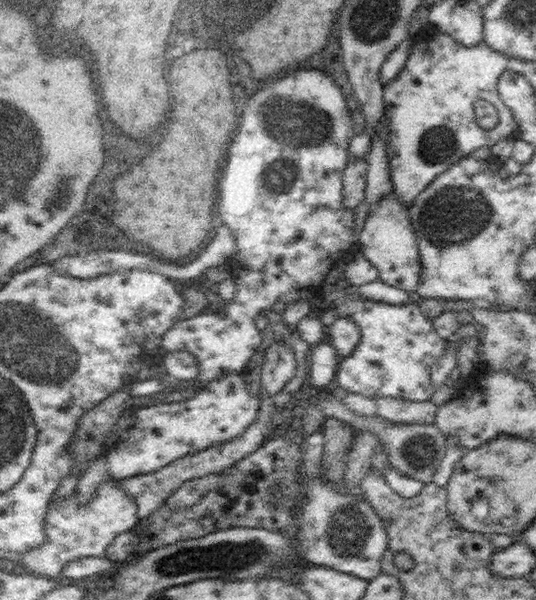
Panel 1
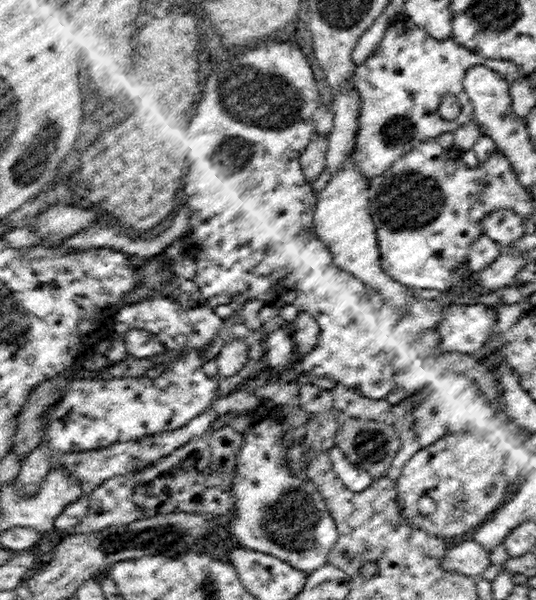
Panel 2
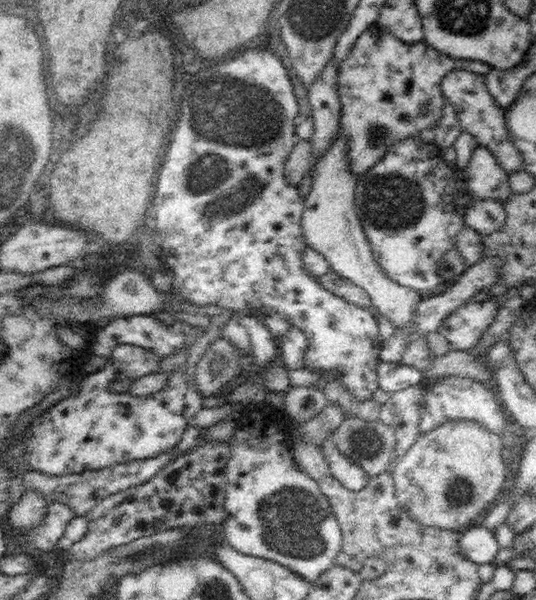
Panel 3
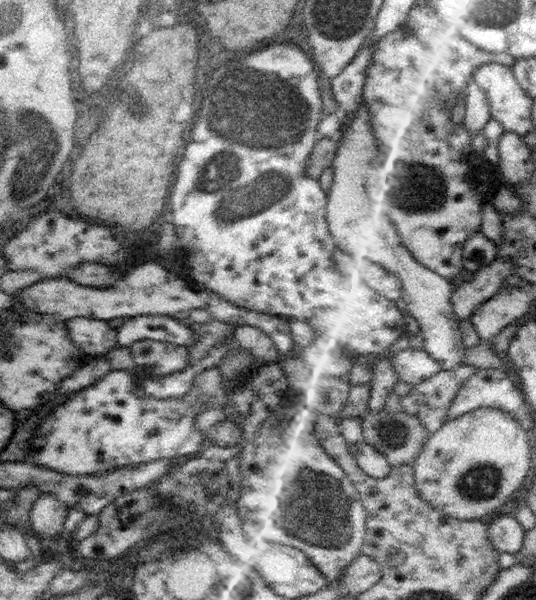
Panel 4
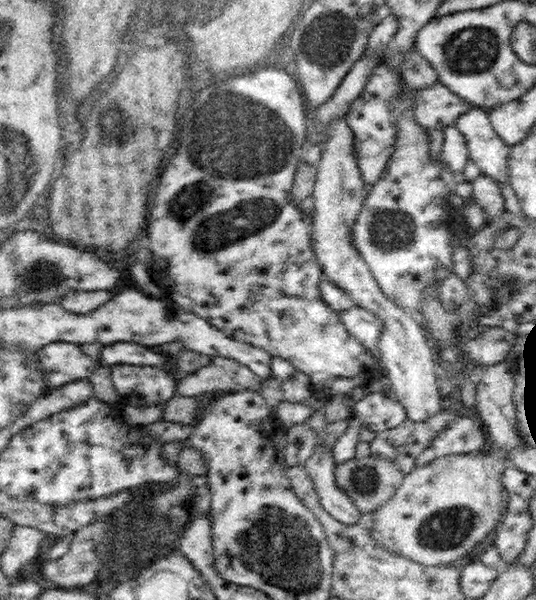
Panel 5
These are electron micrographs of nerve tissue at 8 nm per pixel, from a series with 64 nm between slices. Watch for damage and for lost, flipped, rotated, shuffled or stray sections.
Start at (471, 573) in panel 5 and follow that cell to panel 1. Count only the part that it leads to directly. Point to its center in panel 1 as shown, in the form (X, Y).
(517, 561)

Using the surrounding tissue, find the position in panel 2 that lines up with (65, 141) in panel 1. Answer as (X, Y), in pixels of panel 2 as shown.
(40, 111)

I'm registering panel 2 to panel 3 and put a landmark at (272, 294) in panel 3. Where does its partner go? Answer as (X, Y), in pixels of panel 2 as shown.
(290, 289)

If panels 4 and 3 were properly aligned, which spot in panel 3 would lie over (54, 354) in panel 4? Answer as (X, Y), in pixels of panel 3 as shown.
(35, 359)

